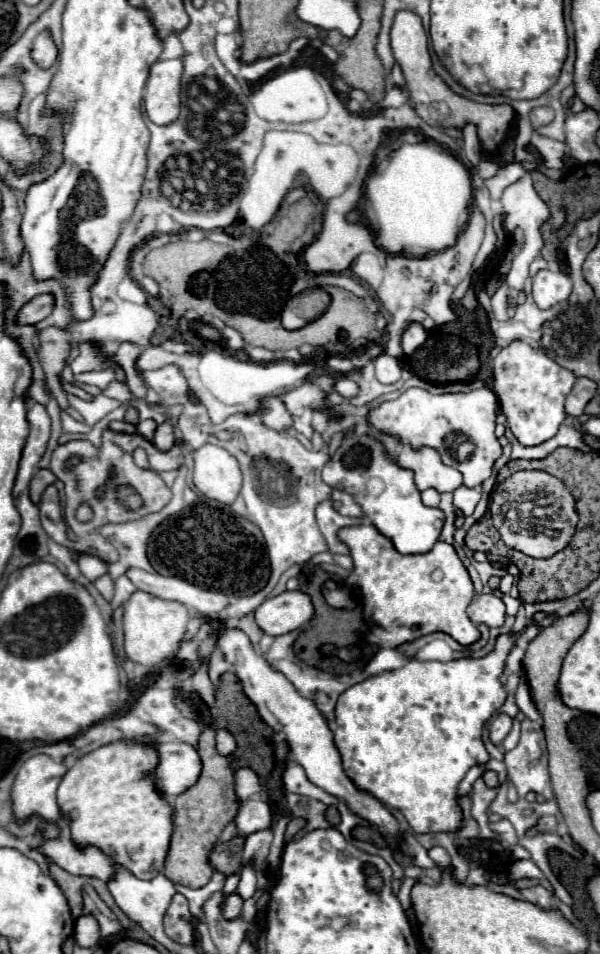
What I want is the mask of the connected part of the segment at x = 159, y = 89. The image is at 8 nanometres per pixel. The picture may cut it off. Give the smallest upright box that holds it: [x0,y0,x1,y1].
[144,58,182,124]

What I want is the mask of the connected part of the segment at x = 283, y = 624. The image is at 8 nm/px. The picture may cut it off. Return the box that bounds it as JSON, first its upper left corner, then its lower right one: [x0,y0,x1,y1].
[256,592,314,636]

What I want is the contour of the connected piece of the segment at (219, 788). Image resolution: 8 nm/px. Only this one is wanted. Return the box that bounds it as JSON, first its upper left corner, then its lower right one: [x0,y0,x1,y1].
[166,726,240,888]

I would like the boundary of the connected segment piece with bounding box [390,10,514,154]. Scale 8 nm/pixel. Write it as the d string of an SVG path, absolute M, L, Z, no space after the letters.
M402 10L396 14L394 24L392 24L392 32L390 32L390 44L392 44L394 58L396 58L398 66L402 68L402 74L406 80L406 90L410 92L410 100L412 100L416 114L430 126L462 130L466 124L474 124L478 128L478 140L480 140L482 152L496 154L498 146L508 136L508 128L510 128L510 122L514 118L512 106L508 106L508 104L498 104L498 106L478 104L478 102L466 100L462 96L456 96L442 82L442 78L438 78L434 74L432 60L428 54L428 38L426 38L426 32L422 28L422 20L414 12Z

